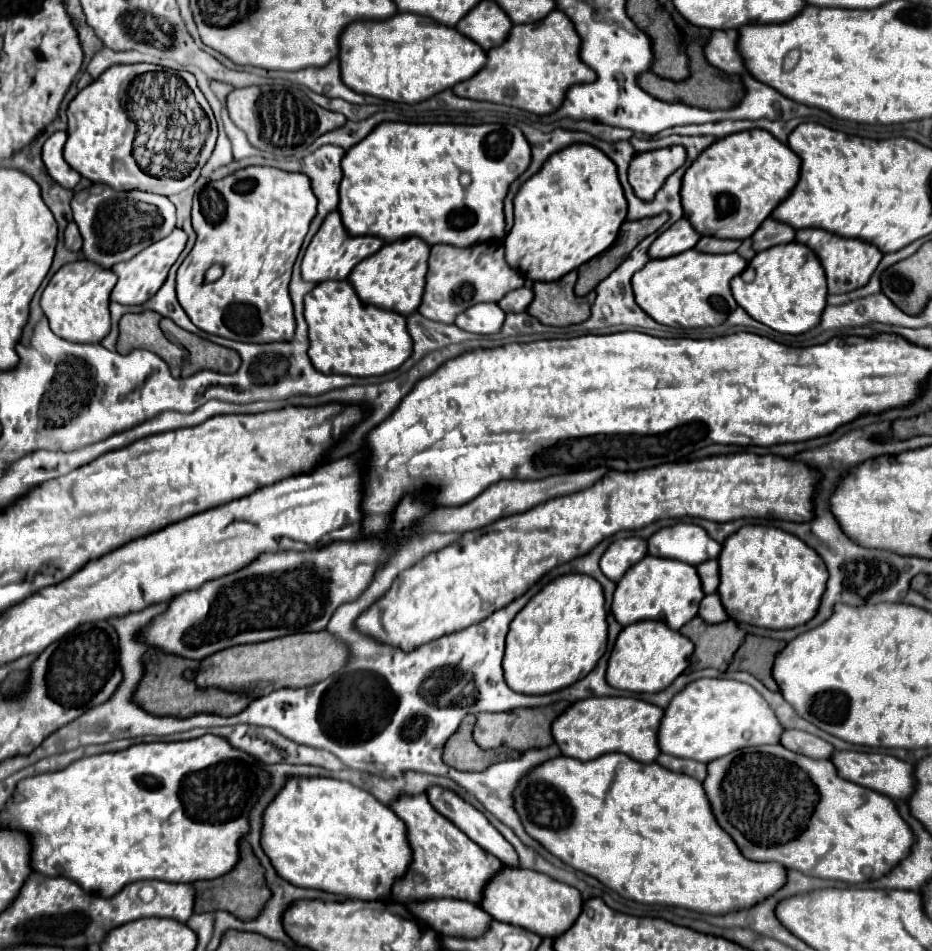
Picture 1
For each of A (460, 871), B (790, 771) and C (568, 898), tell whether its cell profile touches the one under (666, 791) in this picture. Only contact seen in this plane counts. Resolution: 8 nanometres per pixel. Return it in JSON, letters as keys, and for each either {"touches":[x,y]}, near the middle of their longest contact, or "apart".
{"A":"apart","B":{"touches":[732,837]},"C":"apart"}

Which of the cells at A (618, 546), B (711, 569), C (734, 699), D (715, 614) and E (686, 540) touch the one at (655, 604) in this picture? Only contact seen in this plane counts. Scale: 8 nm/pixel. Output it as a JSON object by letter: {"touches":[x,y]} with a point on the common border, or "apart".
{"A":{"touches":[631,568]},"B":{"touches":[700,581]},"C":"apart","D":{"touches":[699,604]},"E":{"touches":[673,558]}}

